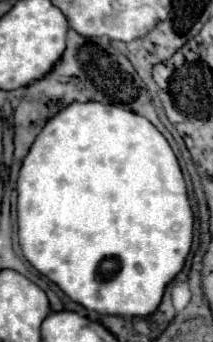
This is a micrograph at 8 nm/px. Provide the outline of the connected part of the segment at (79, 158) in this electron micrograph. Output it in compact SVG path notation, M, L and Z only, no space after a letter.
M74 102L60 110L54 118L46 122L38 138L34 140L28 156L22 162L18 176L18 238L24 258L46 278L50 278L72 302L82 304L86 310L110 316L130 316L130 318L148 318L152 316L164 296L166 286L176 278L176 274L184 268L184 262L192 248L194 238L194 214L186 192L186 182L174 156L168 140L144 118L134 114L128 108L114 104L98 104L98 102Z

